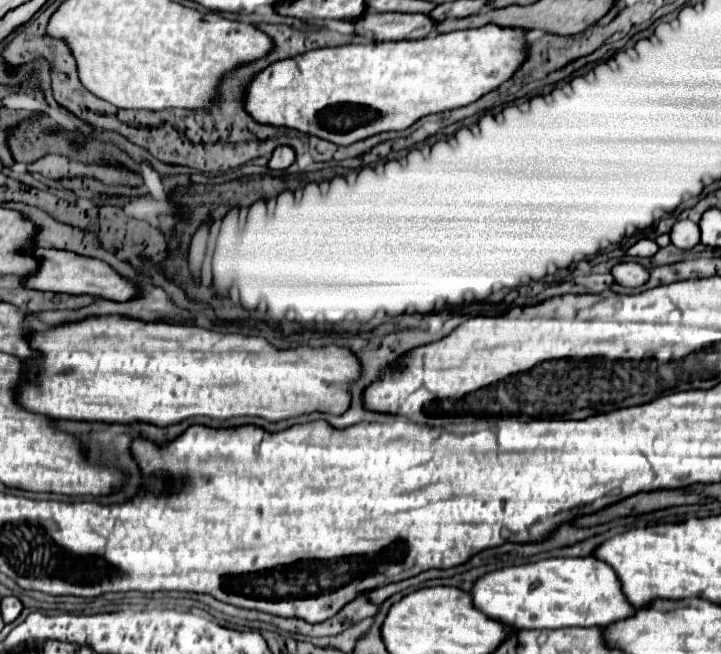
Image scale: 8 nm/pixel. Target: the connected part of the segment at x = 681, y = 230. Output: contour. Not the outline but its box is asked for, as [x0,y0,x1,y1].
[670,221,700,249]

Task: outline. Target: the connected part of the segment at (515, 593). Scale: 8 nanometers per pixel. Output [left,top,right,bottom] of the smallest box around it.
[472,555,636,629]

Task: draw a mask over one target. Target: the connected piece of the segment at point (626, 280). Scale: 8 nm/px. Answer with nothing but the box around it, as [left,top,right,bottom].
[612,261,650,287]

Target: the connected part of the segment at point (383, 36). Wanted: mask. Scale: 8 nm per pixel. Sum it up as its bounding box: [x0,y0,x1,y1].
[354,11,434,41]

